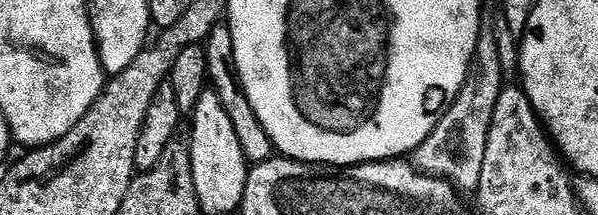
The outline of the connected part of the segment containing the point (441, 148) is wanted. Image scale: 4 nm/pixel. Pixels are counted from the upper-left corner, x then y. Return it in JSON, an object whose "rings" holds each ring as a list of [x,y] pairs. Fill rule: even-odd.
{"rings":[[[490,32],[483,33],[478,40],[478,51],[474,53],[473,60],[466,73],[466,83],[454,97],[453,102],[446,107],[442,119],[432,128],[432,132],[413,151],[412,162],[423,174],[432,174],[435,178],[445,178],[447,182],[456,184],[459,191],[477,191],[480,172],[484,168],[484,152],[488,148],[488,132],[492,128],[492,112],[496,112],[496,100],[504,89],[502,78],[500,52],[497,51],[497,42]]]}

